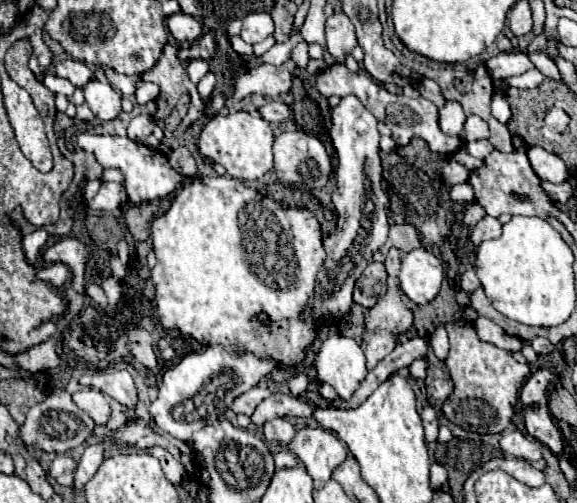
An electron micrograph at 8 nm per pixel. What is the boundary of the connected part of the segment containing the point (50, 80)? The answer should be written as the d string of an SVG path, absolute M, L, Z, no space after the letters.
M51 72L45 74L43 84L45 84L53 94L55 94L57 110L65 112L65 108L67 108L67 104L69 104L69 98L71 98L71 94L75 92L73 84L69 84L69 80L61 80L59 76L55 76L55 74L51 74Z

